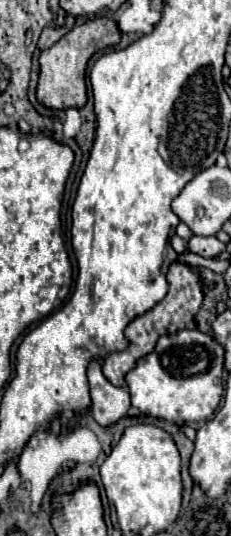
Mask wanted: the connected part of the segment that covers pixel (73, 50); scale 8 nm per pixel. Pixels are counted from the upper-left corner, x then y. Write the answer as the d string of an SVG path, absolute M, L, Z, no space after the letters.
M94 17L88 19L74 29L70 29L58 43L54 43L50 49L42 51L40 55L40 81L38 81L38 99L56 109L68 109L68 107L82 107L88 99L86 91L86 65L90 57L100 51L116 45L120 41L120 29L114 19L110 17Z

